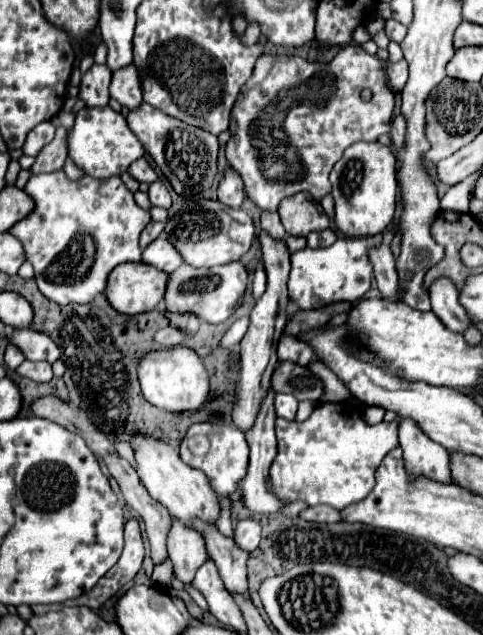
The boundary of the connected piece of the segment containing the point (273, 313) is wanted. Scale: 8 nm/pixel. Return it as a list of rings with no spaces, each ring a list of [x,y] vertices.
[[[261,233],[261,247],[263,247],[263,263],[267,271],[267,291],[257,301],[251,311],[251,325],[245,337],[241,339],[241,371],[239,371],[239,387],[235,393],[235,409],[233,409],[233,423],[247,431],[257,417],[257,409],[267,395],[271,385],[271,375],[277,365],[277,341],[287,323],[287,277],[289,277],[289,251],[285,241],[275,241],[267,233]]]

